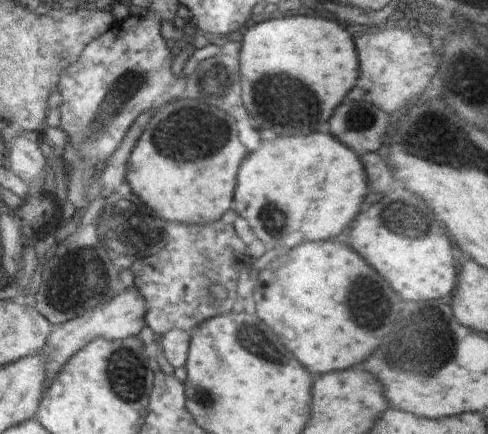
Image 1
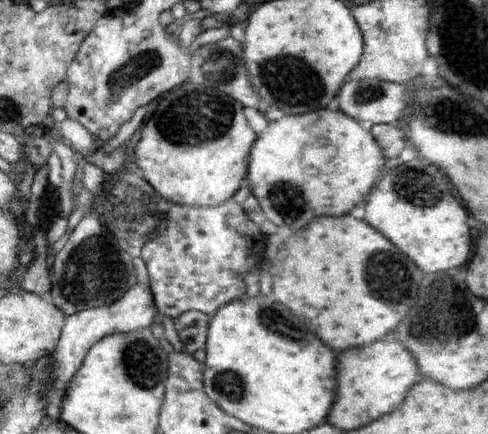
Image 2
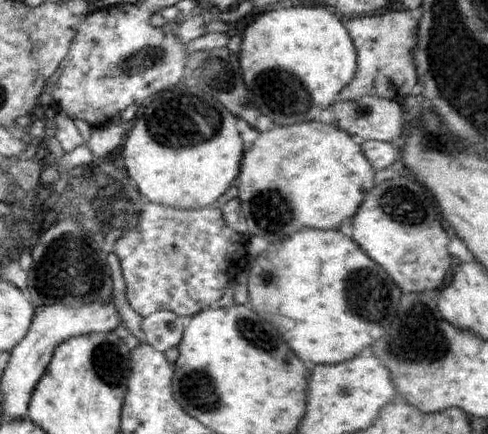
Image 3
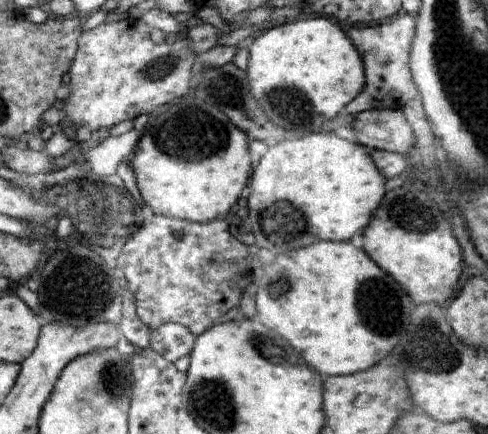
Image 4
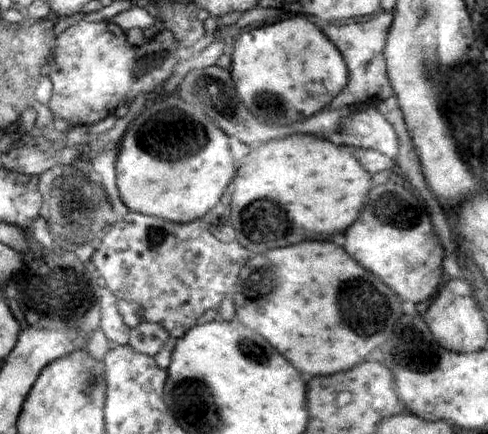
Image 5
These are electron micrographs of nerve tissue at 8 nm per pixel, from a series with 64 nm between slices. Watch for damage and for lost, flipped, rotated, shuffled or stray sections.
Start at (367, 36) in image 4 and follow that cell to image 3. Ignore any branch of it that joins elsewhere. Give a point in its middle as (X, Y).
(386, 69)

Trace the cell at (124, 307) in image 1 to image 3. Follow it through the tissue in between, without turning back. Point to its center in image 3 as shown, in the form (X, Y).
(51, 325)

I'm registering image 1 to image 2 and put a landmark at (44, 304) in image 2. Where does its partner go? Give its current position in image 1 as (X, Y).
(28, 311)

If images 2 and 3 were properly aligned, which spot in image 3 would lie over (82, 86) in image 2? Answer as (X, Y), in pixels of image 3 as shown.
(72, 80)

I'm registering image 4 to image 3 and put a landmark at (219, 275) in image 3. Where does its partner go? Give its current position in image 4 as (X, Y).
(228, 287)

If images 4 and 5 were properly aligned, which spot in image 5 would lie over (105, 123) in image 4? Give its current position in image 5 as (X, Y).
(85, 122)

